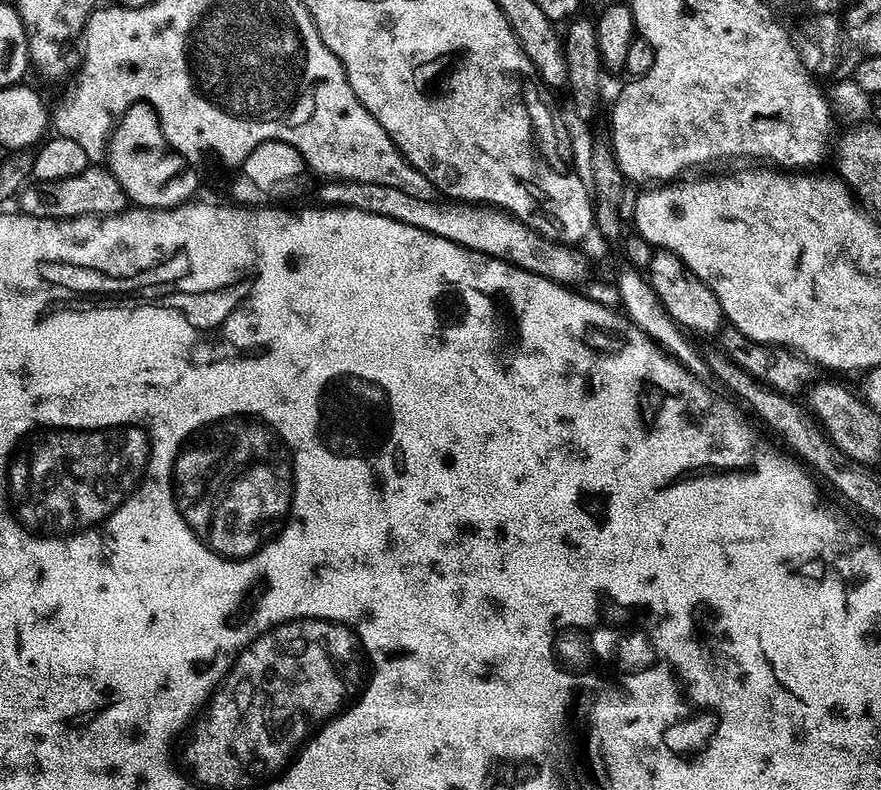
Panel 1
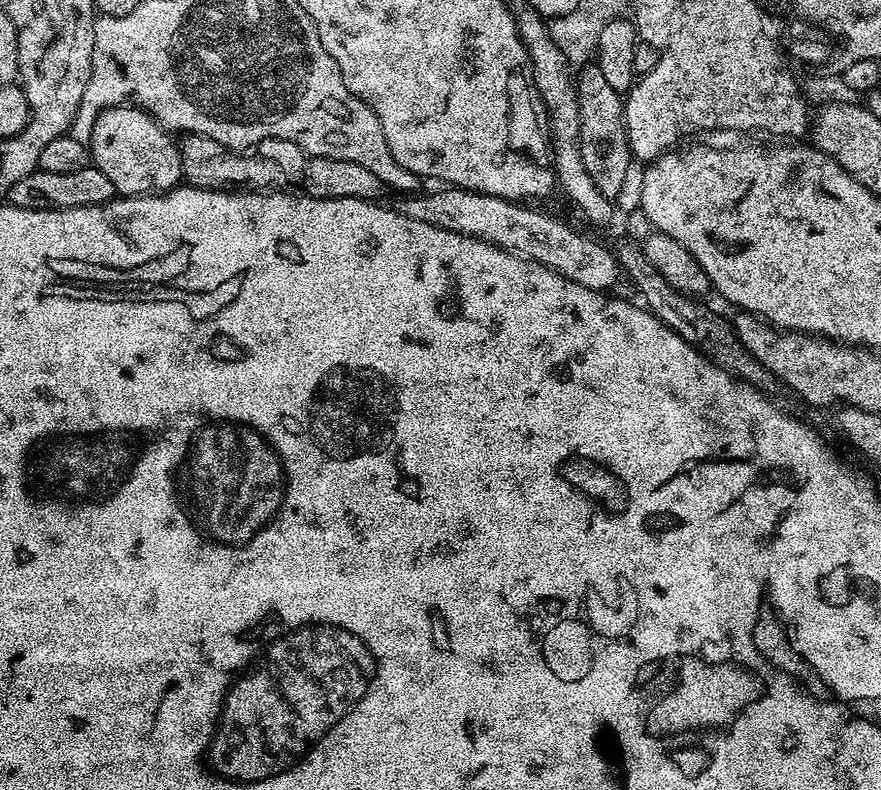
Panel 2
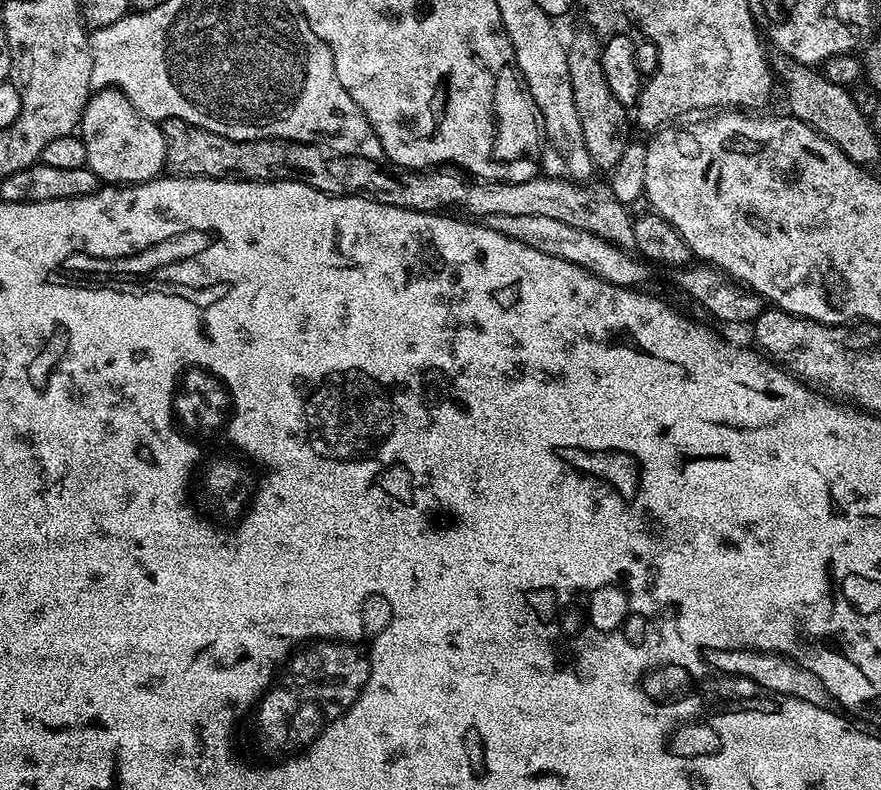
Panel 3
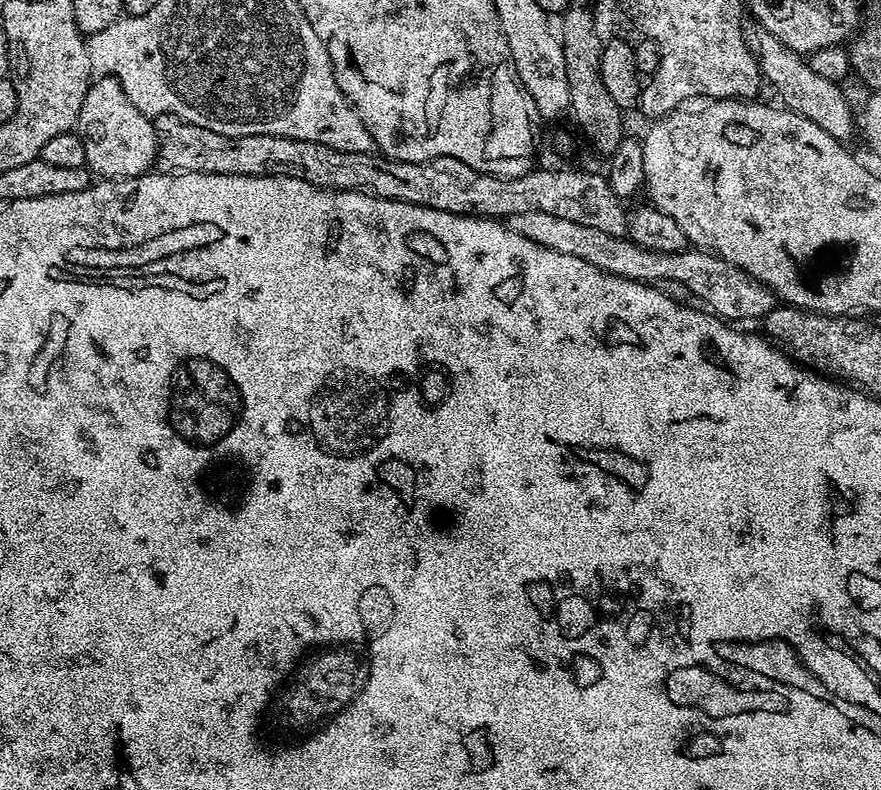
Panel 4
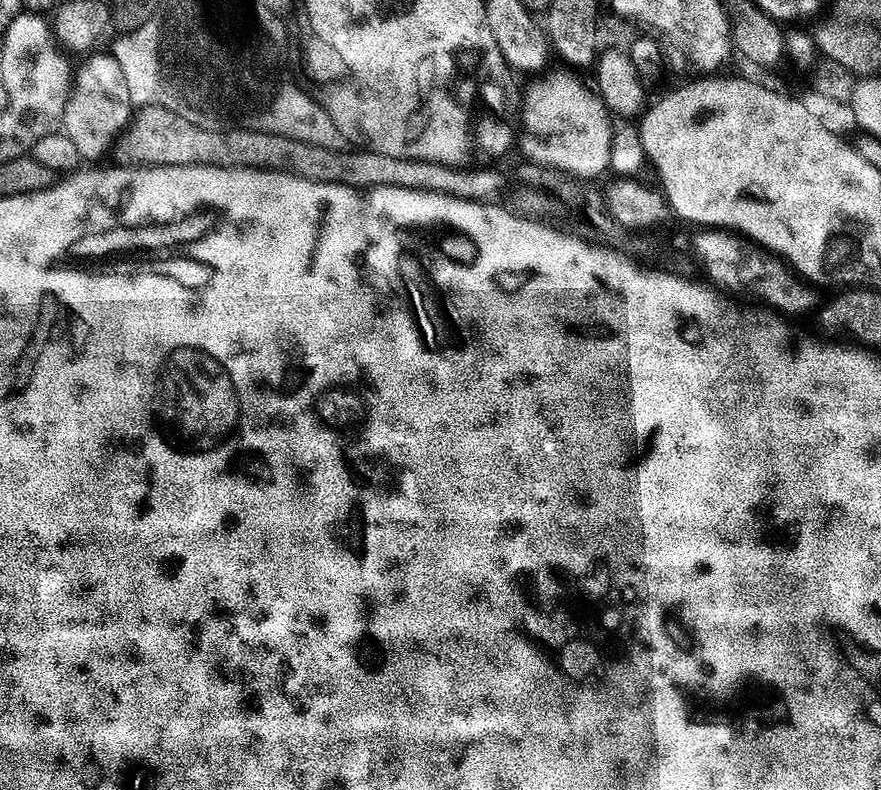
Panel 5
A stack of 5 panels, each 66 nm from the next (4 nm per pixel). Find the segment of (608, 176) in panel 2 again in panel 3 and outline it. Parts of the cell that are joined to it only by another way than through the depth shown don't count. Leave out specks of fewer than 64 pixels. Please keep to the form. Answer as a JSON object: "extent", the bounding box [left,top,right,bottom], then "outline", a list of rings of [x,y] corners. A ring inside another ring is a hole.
{"extent":[568,38,630,172],"outline":[[[580,38],[576,42],[578,47],[569,47],[568,68],[574,103],[583,129],[584,146],[586,146],[595,169],[600,172],[602,170],[610,172],[618,164],[622,153],[630,143],[626,122],[626,112],[628,110],[624,104],[618,102],[610,94],[606,76],[602,71],[602,44],[599,39],[596,40],[590,44],[588,39]]]}

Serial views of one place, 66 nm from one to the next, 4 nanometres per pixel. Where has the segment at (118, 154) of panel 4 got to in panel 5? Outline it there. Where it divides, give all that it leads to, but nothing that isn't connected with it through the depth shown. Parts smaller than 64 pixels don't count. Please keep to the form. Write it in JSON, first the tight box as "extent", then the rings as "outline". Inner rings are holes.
{"extent":[63,54,134,162],"outline":[[[92,54],[74,74],[74,91],[64,111],[63,132],[73,140],[81,161],[100,162],[104,155],[121,139],[134,116],[130,86],[122,74],[122,66],[111,54]]]}

